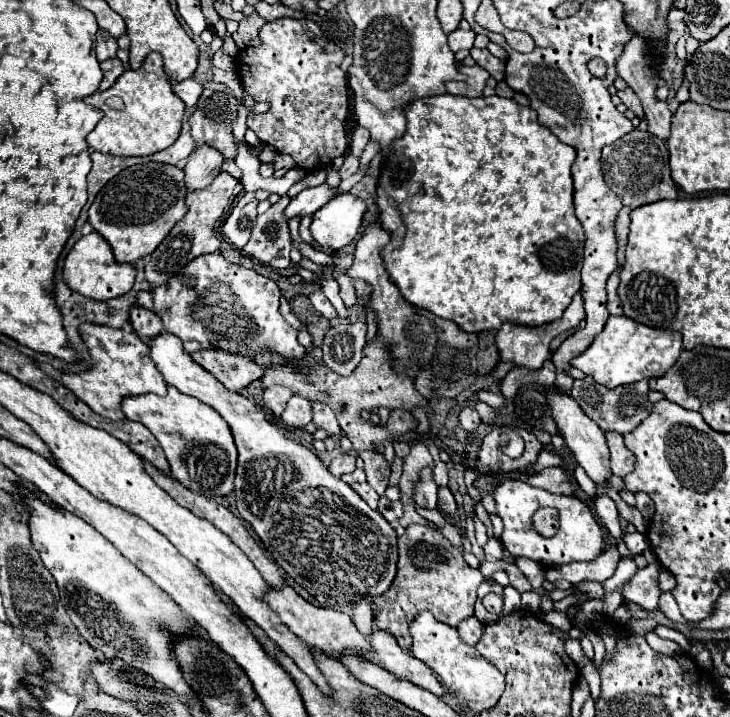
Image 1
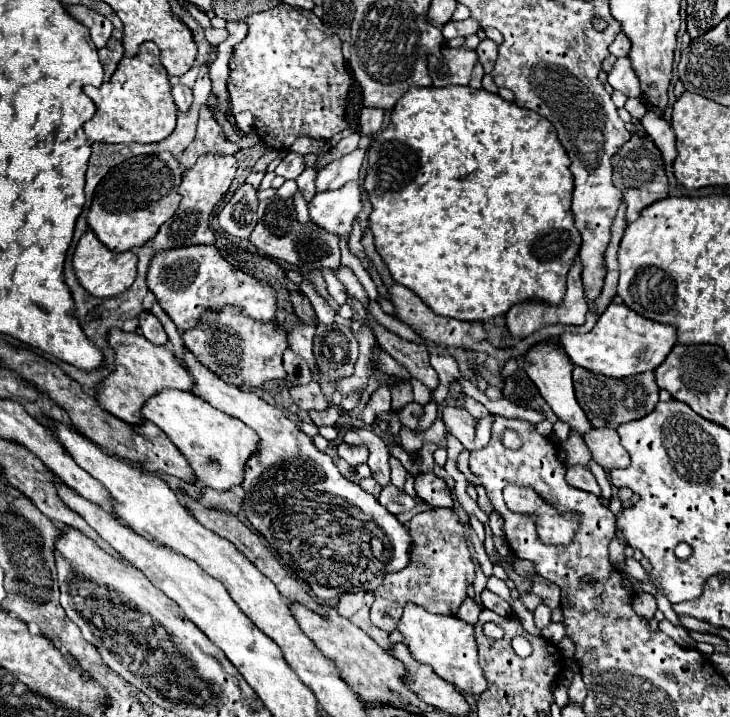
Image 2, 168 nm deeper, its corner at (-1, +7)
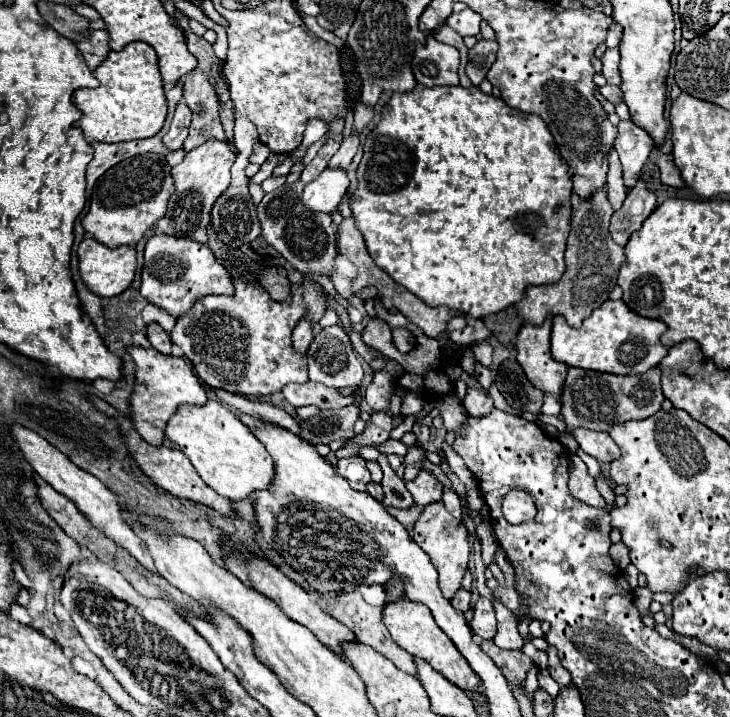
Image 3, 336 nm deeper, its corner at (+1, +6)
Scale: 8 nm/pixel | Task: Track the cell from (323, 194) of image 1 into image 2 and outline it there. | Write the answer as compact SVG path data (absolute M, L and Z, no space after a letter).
M354 149L352 153L344 155L338 161L332 161L326 165L316 179L316 191L330 191L330 189L340 189L348 181L358 181L360 167L364 161L364 151Z

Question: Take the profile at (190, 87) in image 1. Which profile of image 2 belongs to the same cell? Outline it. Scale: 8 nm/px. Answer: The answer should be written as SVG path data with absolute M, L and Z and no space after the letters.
M174 85L172 87L172 97L174 97L174 103L178 105L180 111L188 111L190 105L192 105L192 91L188 87L182 87L182 85Z

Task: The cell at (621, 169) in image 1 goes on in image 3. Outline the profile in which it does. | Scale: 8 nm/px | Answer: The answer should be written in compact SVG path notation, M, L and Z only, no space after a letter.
M638 180L636 186L628 190L624 206L612 214L610 220L610 234L616 244L624 246L632 232L636 232L642 222L654 212L656 208L656 196L652 190L648 190L646 182Z

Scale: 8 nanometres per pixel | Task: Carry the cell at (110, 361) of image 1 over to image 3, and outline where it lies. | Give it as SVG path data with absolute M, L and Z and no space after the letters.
M132 346L128 348L128 354L132 356L136 368L134 368L134 390L128 398L130 404L130 422L134 424L134 430L152 446L162 444L164 440L164 426L170 414L174 414L174 408L178 404L206 404L208 396L194 376L192 364L186 358L178 358L172 354L160 354L154 348L142 348Z

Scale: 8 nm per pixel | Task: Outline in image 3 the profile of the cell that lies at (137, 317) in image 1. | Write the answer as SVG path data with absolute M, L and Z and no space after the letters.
M156 322L148 324L148 326L146 326L146 336L148 336L150 344L152 344L158 352L162 352L162 354L170 354L172 340L170 340L170 336L164 332L164 328L162 328L160 324L156 324Z

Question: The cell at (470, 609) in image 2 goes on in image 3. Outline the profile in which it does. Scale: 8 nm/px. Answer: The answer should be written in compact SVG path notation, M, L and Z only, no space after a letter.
M460 588L460 590L456 592L454 600L452 600L452 606L454 606L458 612L464 614L464 612L470 608L470 592L464 590L464 588Z

